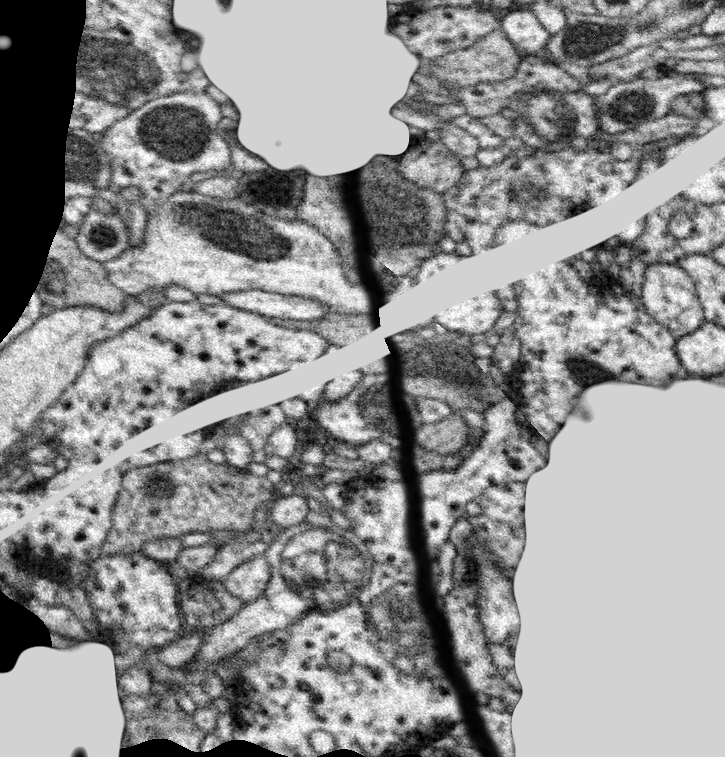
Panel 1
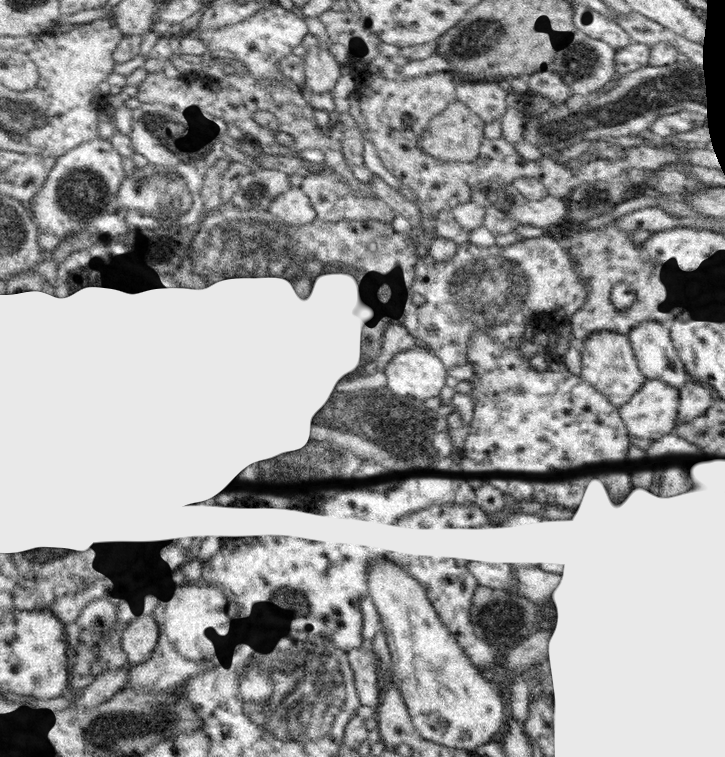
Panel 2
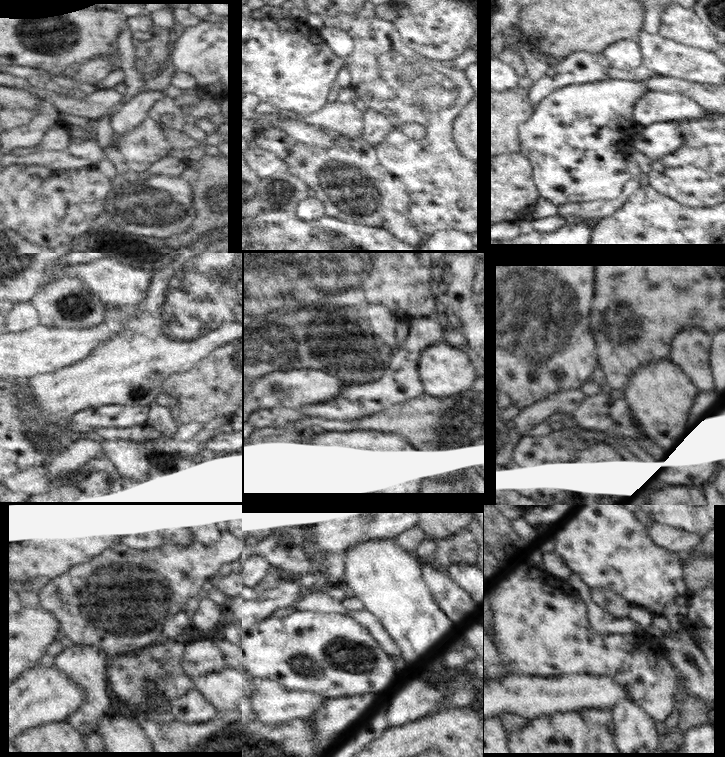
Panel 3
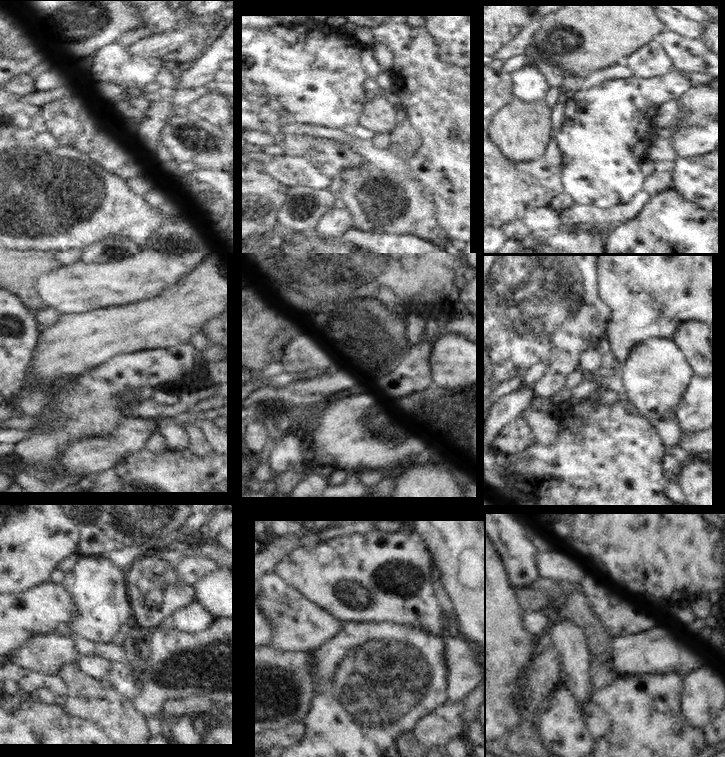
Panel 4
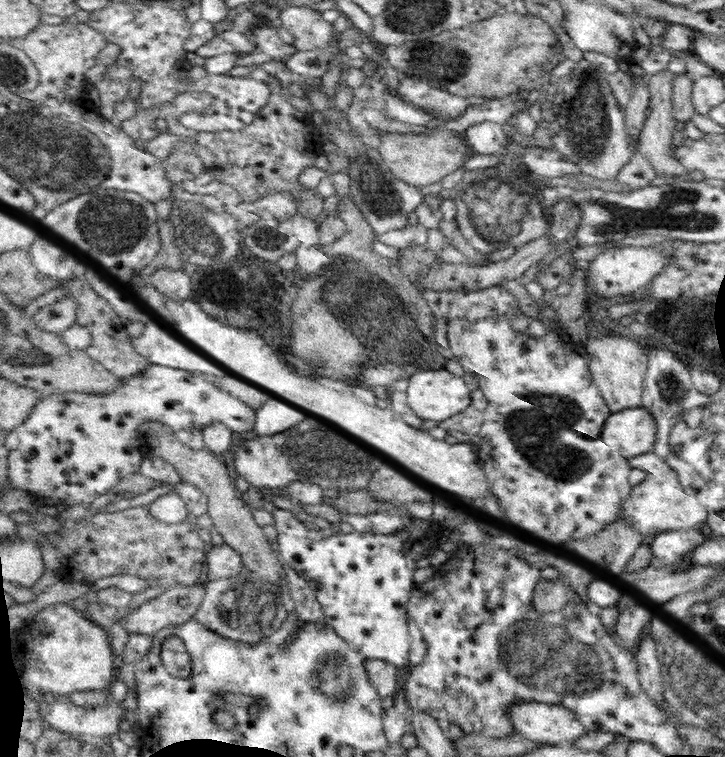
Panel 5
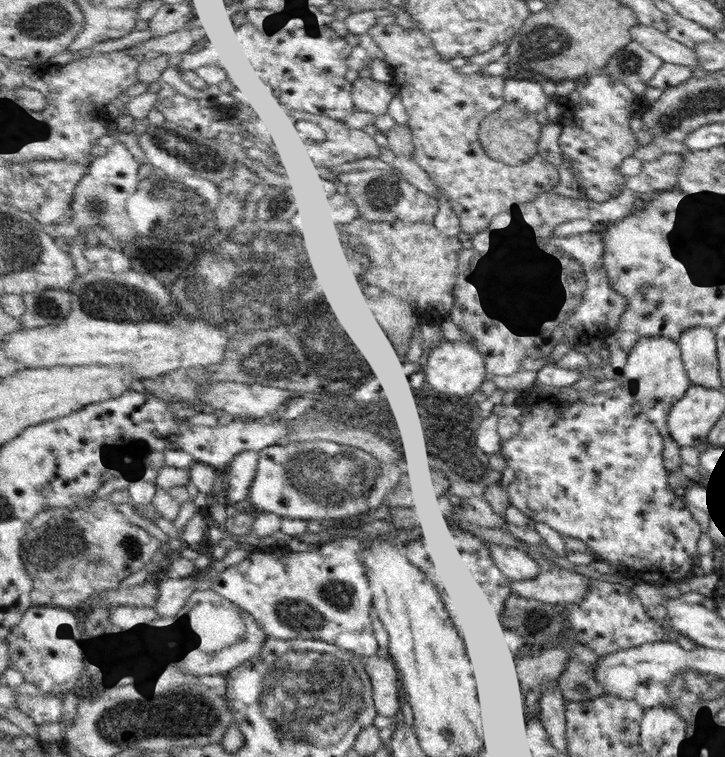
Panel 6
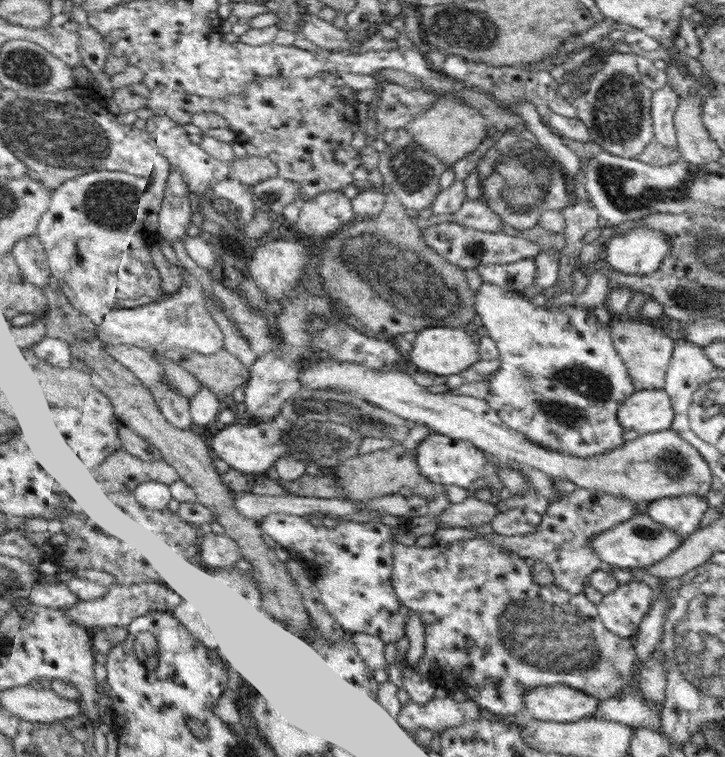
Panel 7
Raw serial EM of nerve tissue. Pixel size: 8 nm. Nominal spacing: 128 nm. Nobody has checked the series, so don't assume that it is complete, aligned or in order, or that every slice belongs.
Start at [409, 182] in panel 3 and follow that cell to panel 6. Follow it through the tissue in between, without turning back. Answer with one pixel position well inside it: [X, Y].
[445, 110]

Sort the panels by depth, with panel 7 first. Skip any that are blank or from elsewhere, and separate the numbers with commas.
7, 5, 1, 2, 6, 4, 3

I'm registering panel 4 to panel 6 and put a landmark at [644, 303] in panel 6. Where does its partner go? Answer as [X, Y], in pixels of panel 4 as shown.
[637, 306]

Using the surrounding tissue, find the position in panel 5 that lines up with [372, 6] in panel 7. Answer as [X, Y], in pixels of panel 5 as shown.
[333, 37]

